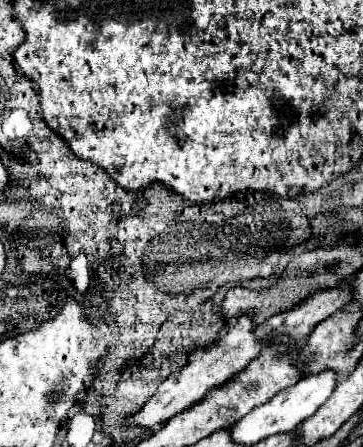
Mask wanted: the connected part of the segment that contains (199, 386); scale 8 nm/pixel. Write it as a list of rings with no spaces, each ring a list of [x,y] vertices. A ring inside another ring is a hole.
[[[243,316],[235,326],[227,328],[227,334],[219,340],[219,344],[215,346],[209,346],[207,350],[203,348],[197,348],[189,354],[189,364],[171,374],[155,392],[155,396],[151,396],[147,400],[147,404],[137,412],[137,414],[131,414],[127,418],[123,418],[123,424],[127,428],[147,428],[147,430],[157,430],[163,422],[171,420],[173,416],[185,412],[187,408],[199,404],[213,388],[219,388],[223,386],[229,378],[233,378],[237,372],[241,372],[253,358],[259,356],[261,352],[261,344],[257,342],[257,338],[253,336],[253,330],[255,330],[255,324]]]

